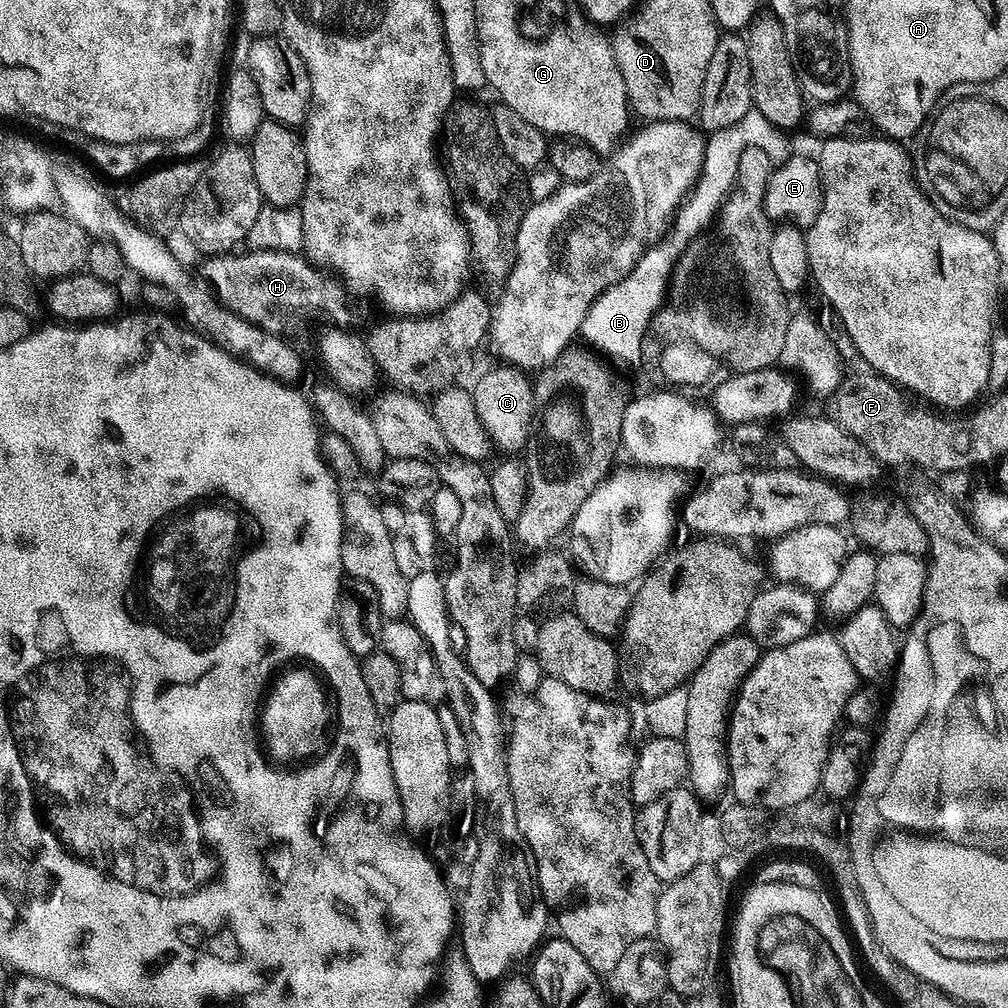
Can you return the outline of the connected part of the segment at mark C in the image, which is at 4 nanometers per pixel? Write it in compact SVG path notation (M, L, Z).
M496 366L471 389L478 418L488 430L493 443L506 454L516 454L527 445L536 418L536 390L527 371L511 366Z

